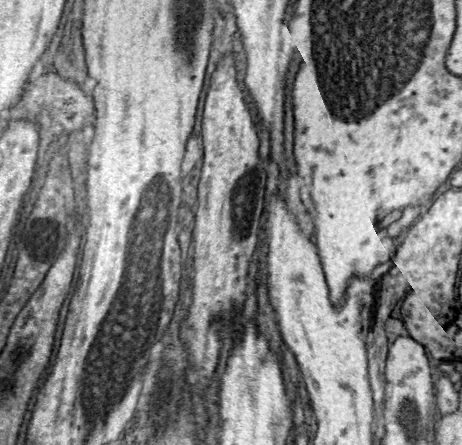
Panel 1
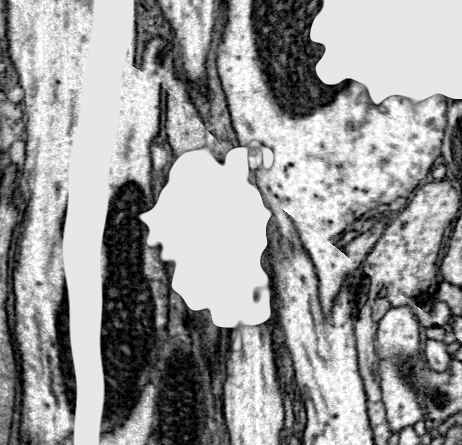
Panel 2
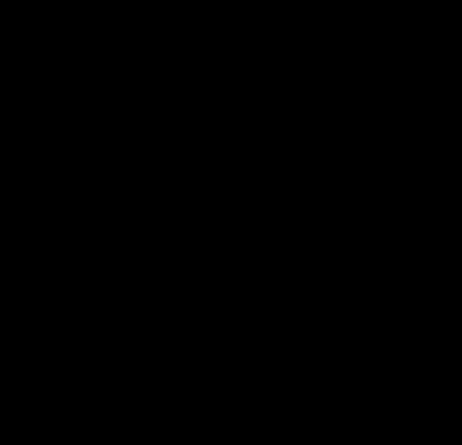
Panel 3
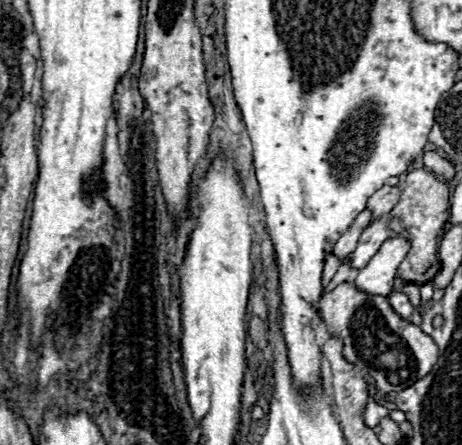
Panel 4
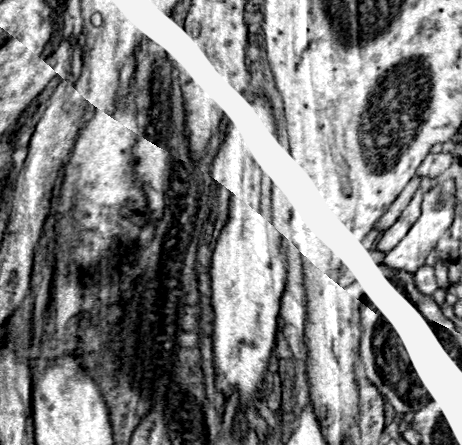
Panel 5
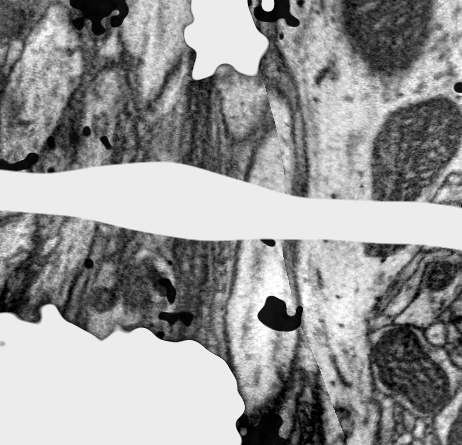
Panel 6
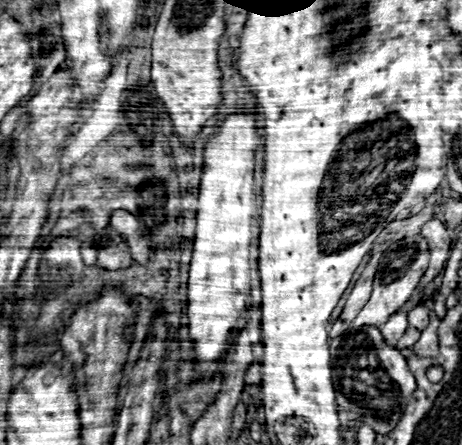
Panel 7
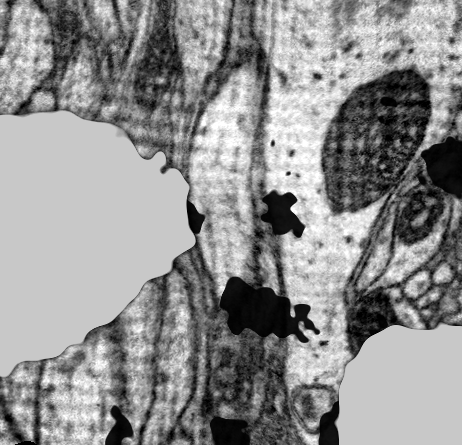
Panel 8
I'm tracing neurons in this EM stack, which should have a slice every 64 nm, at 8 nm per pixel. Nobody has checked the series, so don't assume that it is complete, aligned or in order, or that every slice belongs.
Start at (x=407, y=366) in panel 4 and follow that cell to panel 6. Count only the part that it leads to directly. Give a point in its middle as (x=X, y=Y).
(x=409, y=367)

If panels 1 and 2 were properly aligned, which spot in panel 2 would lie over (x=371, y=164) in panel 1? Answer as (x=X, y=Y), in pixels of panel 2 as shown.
(x=335, y=158)

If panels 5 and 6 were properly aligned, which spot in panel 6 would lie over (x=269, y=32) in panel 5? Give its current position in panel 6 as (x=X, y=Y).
(x=283, y=50)

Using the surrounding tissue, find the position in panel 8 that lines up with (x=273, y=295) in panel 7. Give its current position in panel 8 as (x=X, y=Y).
(x=290, y=256)

